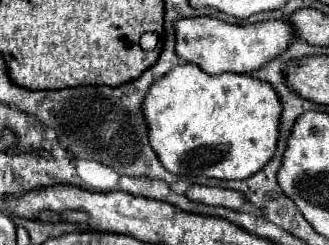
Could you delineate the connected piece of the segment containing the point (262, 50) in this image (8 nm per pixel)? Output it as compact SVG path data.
M193 16L193 18L179 18L175 24L175 52L185 62L197 64L207 74L223 74L223 72L235 72L235 74L251 74L253 70L259 70L265 66L273 54L281 54L285 46L289 46L293 34L293 26L285 20L269 20L269 22L257 22L247 26L227 24L219 18L211 16Z

